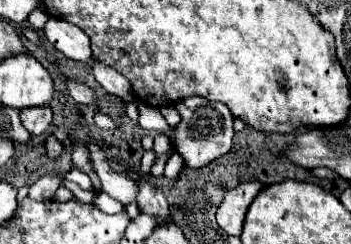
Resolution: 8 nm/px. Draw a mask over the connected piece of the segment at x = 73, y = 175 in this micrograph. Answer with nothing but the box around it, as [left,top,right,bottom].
[65,169,93,191]

